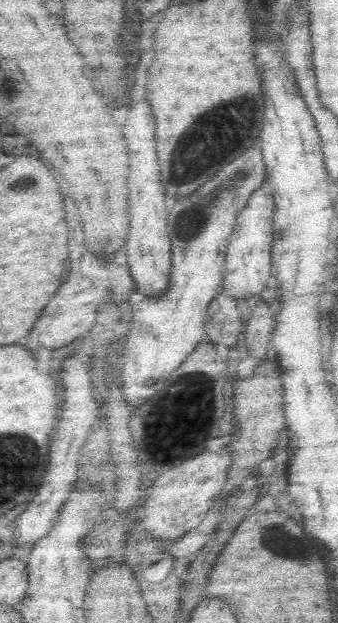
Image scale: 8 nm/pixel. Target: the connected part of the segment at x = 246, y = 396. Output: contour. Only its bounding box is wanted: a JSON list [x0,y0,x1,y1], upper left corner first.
[223,359,285,495]

